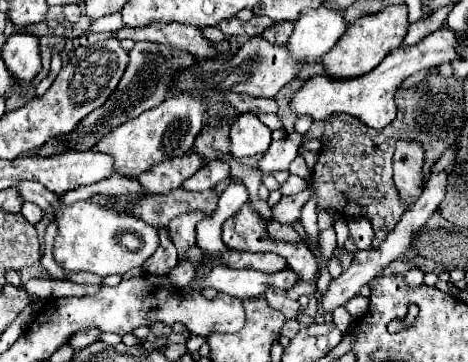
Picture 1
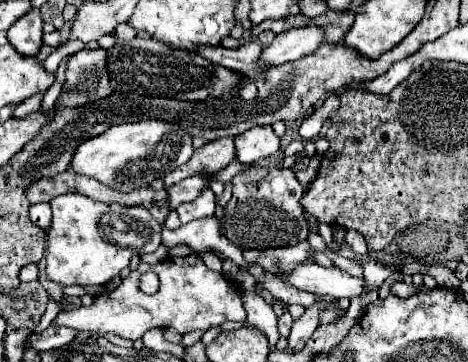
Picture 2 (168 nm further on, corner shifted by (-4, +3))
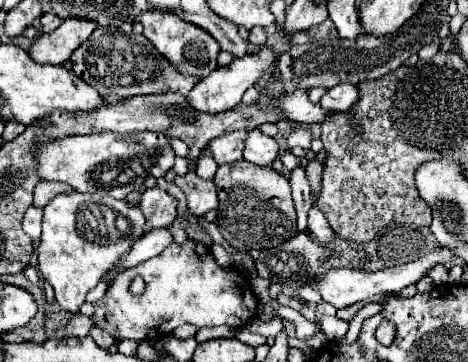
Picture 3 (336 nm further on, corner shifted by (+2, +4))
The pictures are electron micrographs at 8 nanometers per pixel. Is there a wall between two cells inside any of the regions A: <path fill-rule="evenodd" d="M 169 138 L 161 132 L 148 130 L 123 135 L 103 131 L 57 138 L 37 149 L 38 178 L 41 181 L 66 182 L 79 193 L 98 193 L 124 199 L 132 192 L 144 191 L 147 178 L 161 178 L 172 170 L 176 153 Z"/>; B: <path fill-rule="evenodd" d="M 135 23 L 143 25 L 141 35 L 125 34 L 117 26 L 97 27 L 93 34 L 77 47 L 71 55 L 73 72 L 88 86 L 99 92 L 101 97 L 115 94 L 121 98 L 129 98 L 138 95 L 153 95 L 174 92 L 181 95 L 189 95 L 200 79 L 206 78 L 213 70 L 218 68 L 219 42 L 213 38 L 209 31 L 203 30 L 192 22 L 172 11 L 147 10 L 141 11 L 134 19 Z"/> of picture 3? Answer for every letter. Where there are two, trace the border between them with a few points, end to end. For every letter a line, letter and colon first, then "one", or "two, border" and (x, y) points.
A: one
B: two, border (142, 33), (178, 69), (192, 74), (199, 79)

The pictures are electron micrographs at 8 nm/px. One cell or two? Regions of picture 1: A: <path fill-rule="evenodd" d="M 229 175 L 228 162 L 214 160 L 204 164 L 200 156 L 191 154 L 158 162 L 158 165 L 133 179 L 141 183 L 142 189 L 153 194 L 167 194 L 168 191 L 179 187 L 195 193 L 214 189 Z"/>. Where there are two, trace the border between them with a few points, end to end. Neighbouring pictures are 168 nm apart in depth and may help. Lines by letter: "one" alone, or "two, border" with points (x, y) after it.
A: two, border (204, 165), (201, 165), (182, 186)

